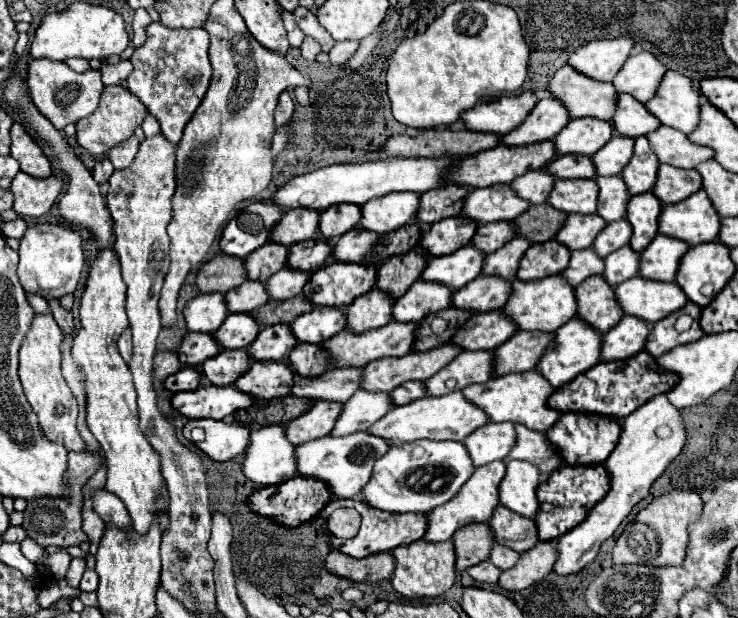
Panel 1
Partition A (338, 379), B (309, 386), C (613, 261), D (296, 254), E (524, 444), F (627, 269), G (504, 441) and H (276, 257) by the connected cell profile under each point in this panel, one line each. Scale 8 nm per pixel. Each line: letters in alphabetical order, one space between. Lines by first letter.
A B
C F
D
E
G
H

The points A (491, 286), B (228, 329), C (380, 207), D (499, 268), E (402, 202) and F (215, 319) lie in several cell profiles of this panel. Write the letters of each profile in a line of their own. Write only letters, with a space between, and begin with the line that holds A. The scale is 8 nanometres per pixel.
A
B
C E
D
F

